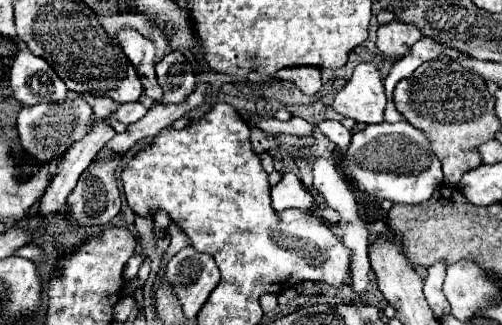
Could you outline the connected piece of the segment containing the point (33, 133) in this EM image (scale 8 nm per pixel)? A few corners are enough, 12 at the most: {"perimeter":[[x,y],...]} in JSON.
{"perimeter":[[81,96],[29,106],[19,142],[49,162],[83,138],[95,114]]}

